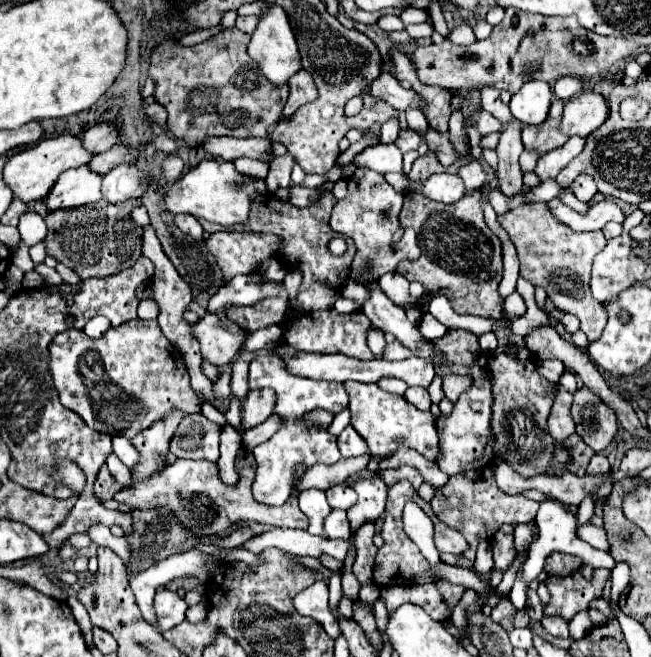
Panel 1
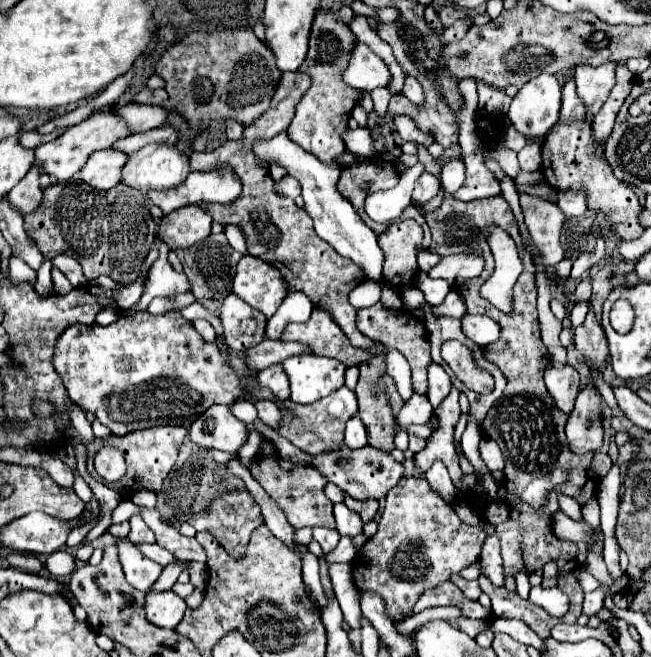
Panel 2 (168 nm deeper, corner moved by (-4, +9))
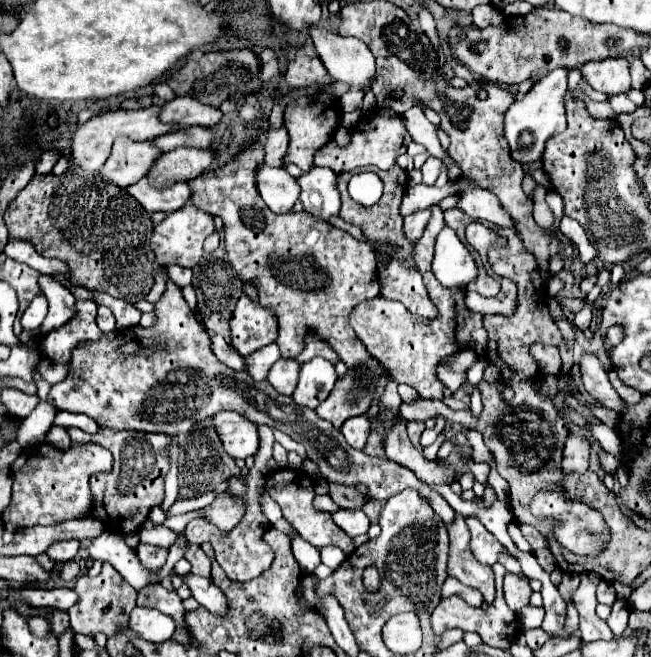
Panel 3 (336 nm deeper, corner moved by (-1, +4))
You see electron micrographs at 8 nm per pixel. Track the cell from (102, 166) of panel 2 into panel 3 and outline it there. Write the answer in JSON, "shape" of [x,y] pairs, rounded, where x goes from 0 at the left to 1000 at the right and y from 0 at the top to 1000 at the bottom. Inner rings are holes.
{"shape":[[[183,207],[155,259],[155,268],[183,286],[195,286],[220,271],[247,234],[250,231],[232,216],[207,216],[195,207]]]}

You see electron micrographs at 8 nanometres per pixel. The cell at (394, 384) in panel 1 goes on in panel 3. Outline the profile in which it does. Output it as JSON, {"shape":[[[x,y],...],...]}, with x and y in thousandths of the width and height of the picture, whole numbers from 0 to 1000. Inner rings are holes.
{"shape":[[[598,578],[594,581],[594,588],[591,588],[591,594],[588,594],[588,600],[585,600],[585,609],[582,609],[582,618],[588,621],[588,624],[613,624],[613,618],[616,618],[616,603],[610,600],[610,581],[607,578]]]}

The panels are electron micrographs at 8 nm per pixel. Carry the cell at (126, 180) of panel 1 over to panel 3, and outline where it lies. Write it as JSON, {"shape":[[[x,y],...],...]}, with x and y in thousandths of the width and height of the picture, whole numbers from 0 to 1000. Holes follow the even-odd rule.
{"shape":[[[272,225],[253,231],[235,256],[226,262],[229,274],[241,286],[260,286],[269,277],[290,277],[306,265],[318,262],[330,244],[330,228],[318,225]]]}

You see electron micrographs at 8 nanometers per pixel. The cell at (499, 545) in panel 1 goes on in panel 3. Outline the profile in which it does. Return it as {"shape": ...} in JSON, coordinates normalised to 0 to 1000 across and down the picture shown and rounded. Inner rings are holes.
{"shape":[[[806,922],[797,935],[797,947],[800,947],[800,956],[828,956],[831,947],[834,947],[834,938],[837,938],[837,928],[834,925],[822,925],[822,922]]]}

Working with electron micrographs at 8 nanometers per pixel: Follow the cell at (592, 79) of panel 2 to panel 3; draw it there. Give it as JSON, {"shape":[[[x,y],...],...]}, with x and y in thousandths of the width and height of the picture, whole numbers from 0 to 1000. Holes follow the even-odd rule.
{"shape":[[[960,85],[951,88],[929,88],[917,94],[902,94],[892,100],[896,119],[914,134],[929,143],[951,143],[969,134],[966,116],[966,91]]]}

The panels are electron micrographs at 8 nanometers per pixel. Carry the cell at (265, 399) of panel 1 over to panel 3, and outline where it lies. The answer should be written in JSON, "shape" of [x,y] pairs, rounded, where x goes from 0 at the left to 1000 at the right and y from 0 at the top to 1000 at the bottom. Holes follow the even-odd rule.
{"shape":[[[429,545],[416,563],[413,563],[413,572],[410,578],[416,581],[416,588],[438,600],[438,603],[447,603],[456,581],[459,581],[459,563],[462,563],[462,554],[456,548],[441,548],[441,545]]]}

